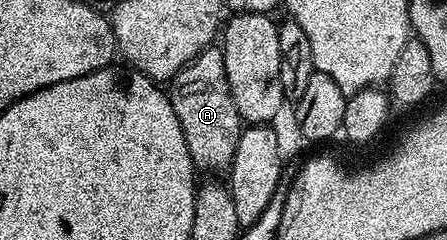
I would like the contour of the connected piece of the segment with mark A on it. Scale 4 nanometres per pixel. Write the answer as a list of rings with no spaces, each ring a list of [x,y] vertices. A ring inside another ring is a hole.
[[[212,45],[192,63],[186,63],[170,80],[169,98],[173,113],[177,113],[177,121],[181,121],[181,133],[185,133],[185,145],[189,145],[196,168],[200,172],[230,172],[231,162],[237,153],[237,141],[245,124],[231,96],[222,50]]]

